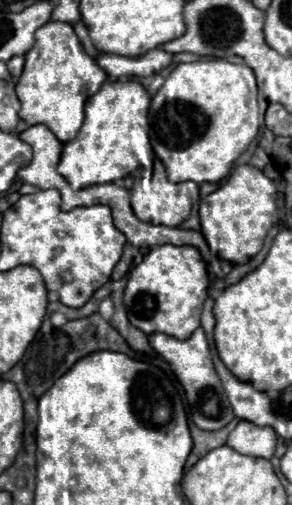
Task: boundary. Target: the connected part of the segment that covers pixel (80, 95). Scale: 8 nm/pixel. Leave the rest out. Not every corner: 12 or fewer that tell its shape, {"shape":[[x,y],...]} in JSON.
{"shape":[[52,20],[16,84],[20,118],[66,144],[106,72]]}

